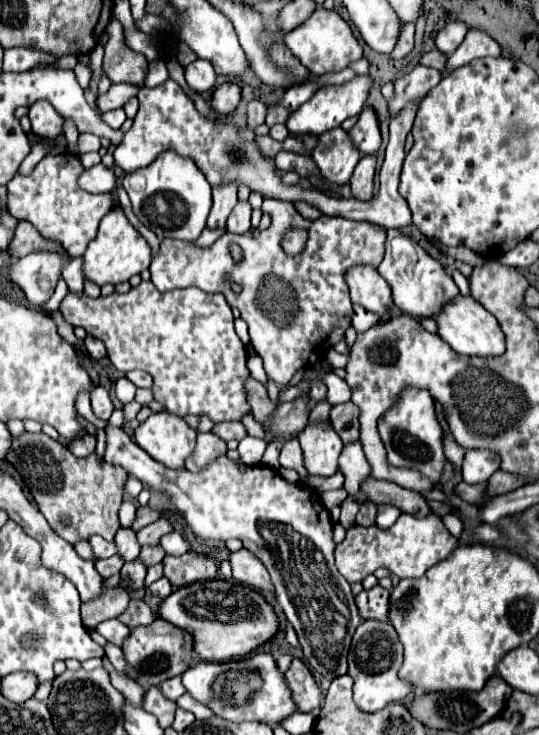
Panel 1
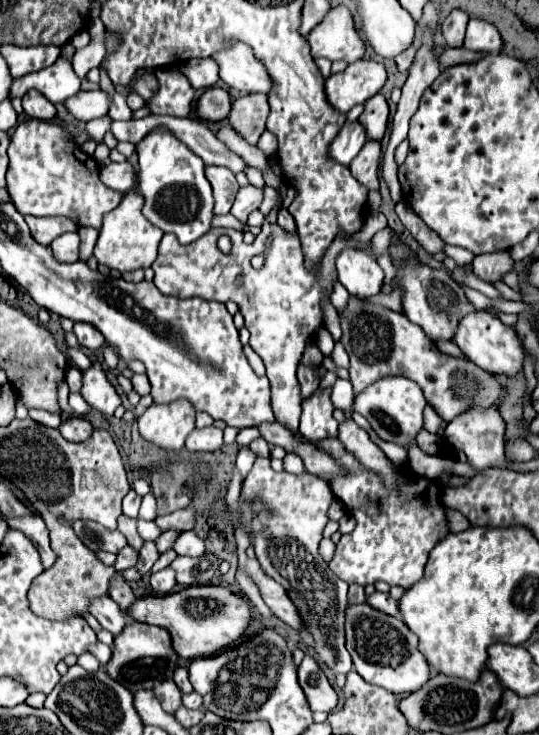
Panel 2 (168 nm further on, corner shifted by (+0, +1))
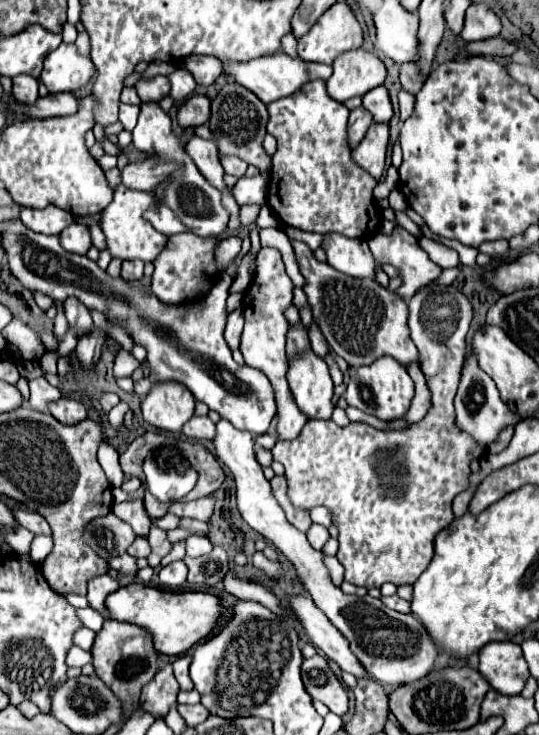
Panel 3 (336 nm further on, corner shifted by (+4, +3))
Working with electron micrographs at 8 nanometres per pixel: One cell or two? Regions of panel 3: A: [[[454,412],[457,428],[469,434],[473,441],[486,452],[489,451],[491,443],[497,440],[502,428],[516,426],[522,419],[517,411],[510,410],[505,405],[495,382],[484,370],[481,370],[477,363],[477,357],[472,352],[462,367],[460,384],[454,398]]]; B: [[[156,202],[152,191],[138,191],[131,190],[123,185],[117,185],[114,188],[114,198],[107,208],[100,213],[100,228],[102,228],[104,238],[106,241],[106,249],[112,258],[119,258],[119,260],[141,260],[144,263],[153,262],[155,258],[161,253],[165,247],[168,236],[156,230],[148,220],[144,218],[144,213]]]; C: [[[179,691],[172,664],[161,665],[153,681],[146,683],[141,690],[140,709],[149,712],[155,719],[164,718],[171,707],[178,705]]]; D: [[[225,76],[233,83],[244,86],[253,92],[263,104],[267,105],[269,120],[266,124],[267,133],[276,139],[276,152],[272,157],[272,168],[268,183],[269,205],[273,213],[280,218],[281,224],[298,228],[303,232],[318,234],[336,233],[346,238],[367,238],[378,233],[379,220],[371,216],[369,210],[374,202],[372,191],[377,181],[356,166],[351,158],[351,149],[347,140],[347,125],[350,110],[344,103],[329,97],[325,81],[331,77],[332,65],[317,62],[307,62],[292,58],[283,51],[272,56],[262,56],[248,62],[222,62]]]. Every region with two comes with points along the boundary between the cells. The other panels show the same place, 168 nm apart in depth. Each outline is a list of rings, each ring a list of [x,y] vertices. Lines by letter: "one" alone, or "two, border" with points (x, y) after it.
A: one
B: one
C: one
D: two, border (324, 81), (320, 78), (314, 78), (299, 86), (289, 95), (274, 99), (267, 105)

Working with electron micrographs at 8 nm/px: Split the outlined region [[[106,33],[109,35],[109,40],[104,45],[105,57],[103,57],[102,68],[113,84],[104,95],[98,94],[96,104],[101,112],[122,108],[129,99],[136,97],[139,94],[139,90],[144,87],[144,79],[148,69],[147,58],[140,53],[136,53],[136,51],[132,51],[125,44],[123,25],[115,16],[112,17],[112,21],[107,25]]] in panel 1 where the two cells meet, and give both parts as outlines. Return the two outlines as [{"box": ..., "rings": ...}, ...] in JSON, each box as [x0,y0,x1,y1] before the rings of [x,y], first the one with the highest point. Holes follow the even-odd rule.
[{"box":[102,16,148,84],"rings":[[[115,16],[107,25],[106,33],[109,40],[104,45],[105,57],[102,65],[105,75],[113,84],[144,84],[148,60],[125,44],[123,25]]]},{"box":[97,83,144,111],"rings":[[[119,83],[112,84],[109,87],[109,91],[104,95],[98,94],[97,107],[99,111],[112,111],[112,109],[122,108],[129,99],[136,97],[139,94],[139,90],[144,87],[144,84],[134,83]]]}]

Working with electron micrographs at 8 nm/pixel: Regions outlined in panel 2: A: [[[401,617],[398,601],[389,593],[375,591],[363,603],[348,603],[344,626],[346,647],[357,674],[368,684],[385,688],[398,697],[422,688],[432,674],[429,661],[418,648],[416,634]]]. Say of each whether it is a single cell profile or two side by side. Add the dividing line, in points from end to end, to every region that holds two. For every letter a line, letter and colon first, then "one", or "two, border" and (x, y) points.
A: two, border (365, 601), (388, 615), (400, 618)

